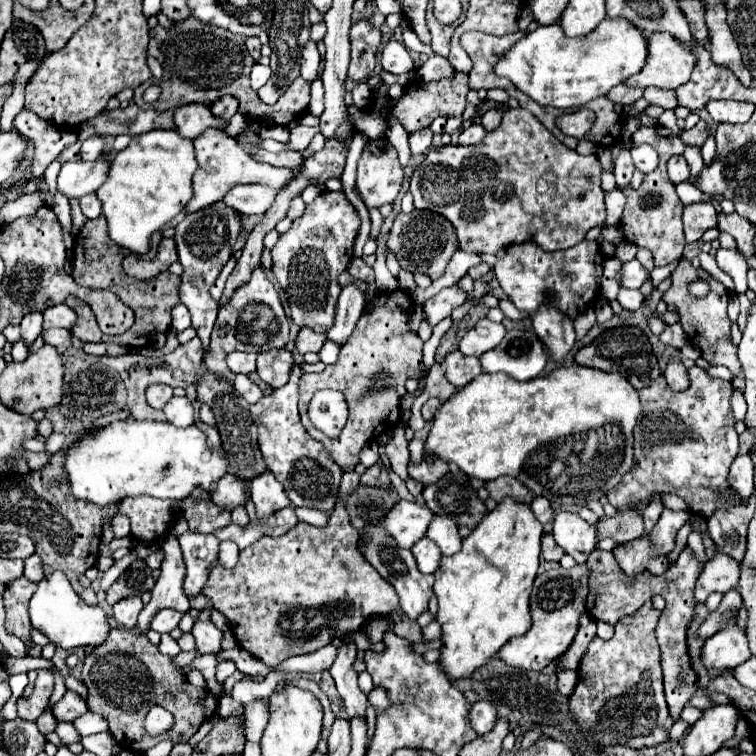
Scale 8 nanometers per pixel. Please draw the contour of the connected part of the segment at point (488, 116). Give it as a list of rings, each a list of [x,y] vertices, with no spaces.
[[[489,109],[489,111],[483,115],[483,119],[481,119],[481,125],[483,125],[487,131],[493,131],[495,127],[499,127],[499,123],[501,123],[501,113],[499,113],[497,109]]]

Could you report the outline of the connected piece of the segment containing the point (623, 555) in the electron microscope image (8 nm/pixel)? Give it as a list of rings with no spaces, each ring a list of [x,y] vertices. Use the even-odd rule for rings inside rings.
[[[663,509],[655,529],[651,531],[651,537],[641,537],[613,551],[619,567],[631,577],[637,573],[643,573],[651,557],[669,555],[673,551],[675,535],[687,521],[689,521],[689,511]]]

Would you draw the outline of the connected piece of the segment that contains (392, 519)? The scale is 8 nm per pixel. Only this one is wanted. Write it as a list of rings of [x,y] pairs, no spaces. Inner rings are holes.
[[[401,499],[393,511],[383,519],[387,533],[399,543],[399,547],[411,549],[419,539],[425,537],[431,519],[435,517],[427,505],[417,505]]]

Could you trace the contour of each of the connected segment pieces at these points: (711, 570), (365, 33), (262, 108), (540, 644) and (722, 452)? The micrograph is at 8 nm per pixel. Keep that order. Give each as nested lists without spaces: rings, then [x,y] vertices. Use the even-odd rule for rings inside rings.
[[[717,553],[713,559],[709,559],[697,579],[697,601],[705,601],[711,593],[727,593],[731,589],[737,589],[739,581],[739,561],[731,559],[725,553]]]
[[[359,17],[353,21],[349,31],[351,41],[351,63],[349,63],[349,79],[363,81],[367,79],[377,63],[377,51],[381,49],[381,31],[377,31],[369,19]]]
[[[187,17],[185,21],[173,23],[171,29],[155,27],[149,31],[149,53],[159,59],[161,65],[167,67],[165,75],[161,81],[147,81],[141,87],[135,89],[133,101],[141,109],[157,109],[157,111],[175,111],[177,107],[189,105],[189,103],[203,103],[211,105],[215,99],[223,95],[233,95],[239,99],[239,111],[247,117],[255,117],[265,121],[265,125],[287,125],[291,119],[299,119],[307,107],[309,107],[309,81],[299,77],[287,93],[275,103],[275,105],[265,105],[257,91],[251,89],[249,85],[249,73],[253,67],[253,59],[245,47],[245,39],[239,35],[233,35],[227,29],[201,23],[195,17]],[[149,85],[159,85],[161,95],[155,103],[145,103],[143,93]]]
[[[575,565],[573,569],[549,569],[535,577],[533,593],[531,593],[531,615],[533,615],[533,627],[523,635],[511,639],[501,651],[499,657],[519,669],[533,669],[541,671],[551,661],[557,661],[573,643],[577,629],[579,629],[579,617],[585,613],[587,593],[589,593],[589,565]]]
[[[689,369],[691,387],[687,391],[671,391],[663,379],[655,379],[639,391],[643,413],[635,427],[635,465],[617,487],[607,493],[613,507],[625,511],[631,503],[639,503],[653,493],[679,495],[691,513],[709,519],[719,503],[745,503],[727,483],[729,467],[739,451],[735,417],[731,411],[731,381],[709,379],[705,369]]]

